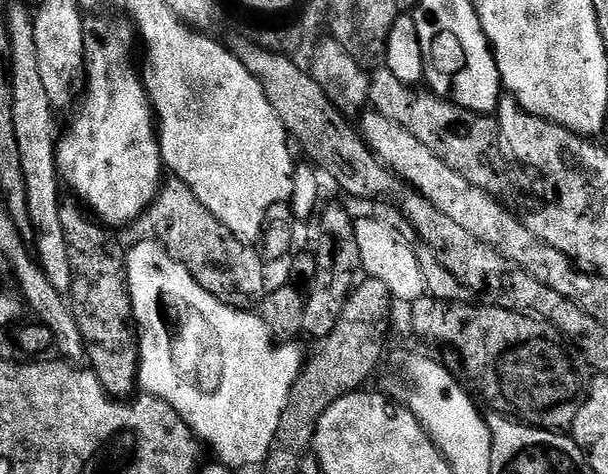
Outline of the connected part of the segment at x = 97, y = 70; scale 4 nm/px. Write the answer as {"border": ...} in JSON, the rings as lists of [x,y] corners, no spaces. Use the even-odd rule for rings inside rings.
{"border":[[[105,19],[91,23],[97,39],[90,38],[85,49],[89,92],[69,132],[57,140],[60,182],[64,186],[66,183],[78,195],[74,196],[109,229],[140,220],[163,182],[153,105],[145,94],[144,82],[140,78],[129,79],[128,75],[135,31],[125,23],[108,23]]]}

